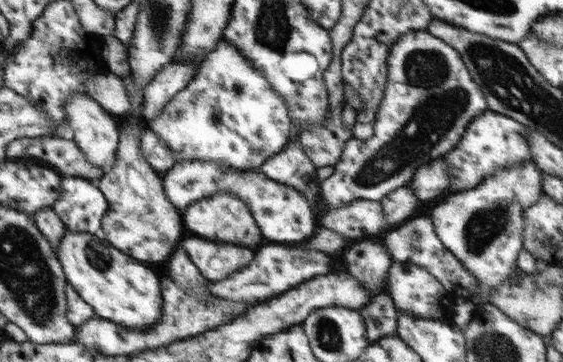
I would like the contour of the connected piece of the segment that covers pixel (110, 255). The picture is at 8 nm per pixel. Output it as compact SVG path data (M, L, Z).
M66 231L55 252L63 266L67 283L91 304L96 316L137 331L145 331L160 323L164 315L161 276L152 272L145 263L121 253L119 248L105 239L77 231Z

